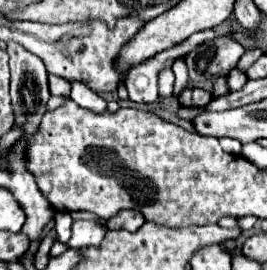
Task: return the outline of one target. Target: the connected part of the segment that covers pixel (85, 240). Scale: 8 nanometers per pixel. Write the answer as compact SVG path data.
M74 220L72 224L72 238L68 240L70 248L86 248L98 246L104 240L104 230L100 224L92 220Z

